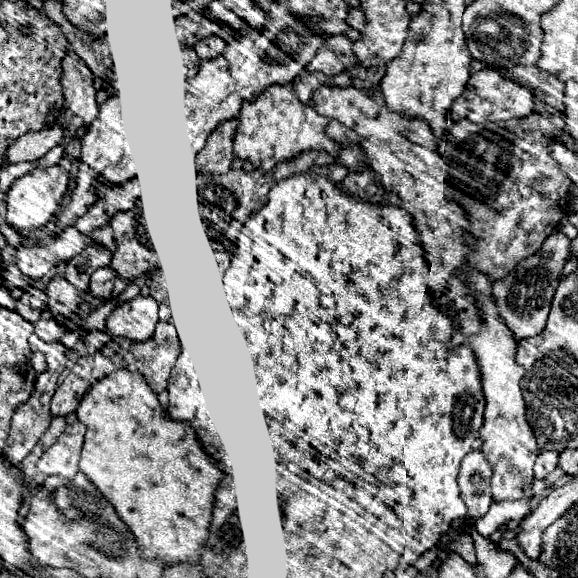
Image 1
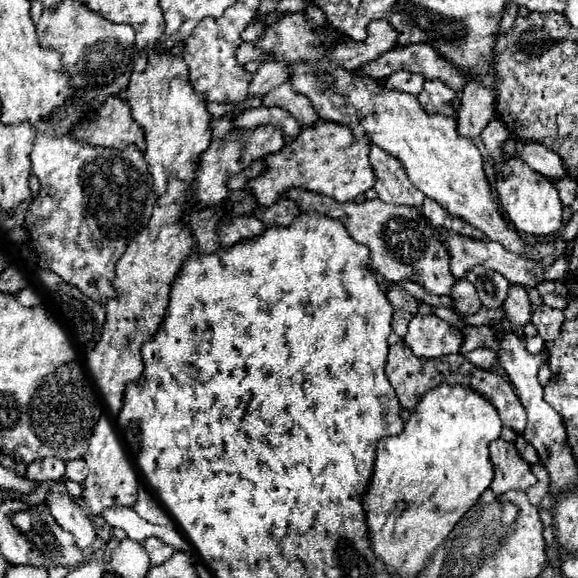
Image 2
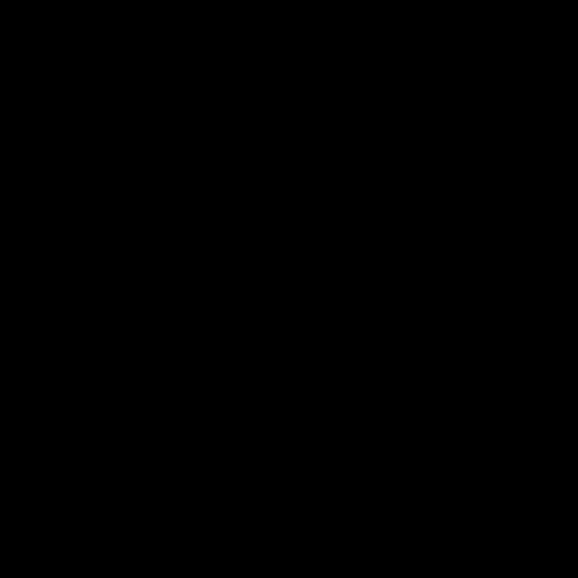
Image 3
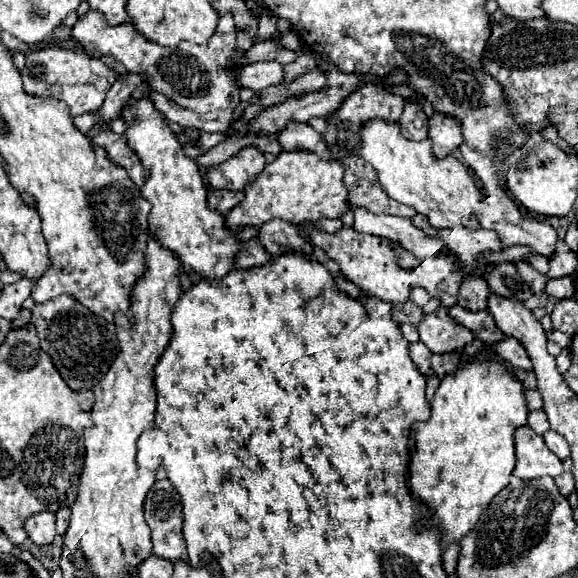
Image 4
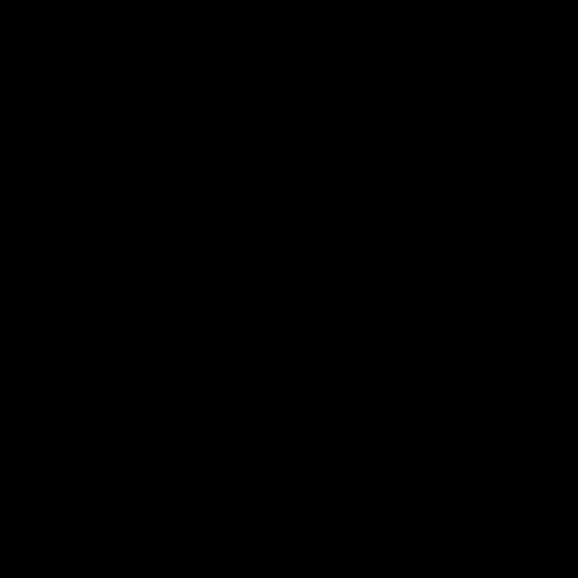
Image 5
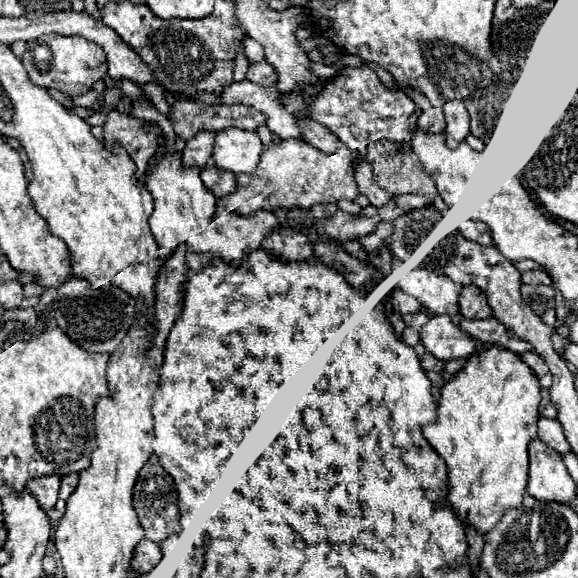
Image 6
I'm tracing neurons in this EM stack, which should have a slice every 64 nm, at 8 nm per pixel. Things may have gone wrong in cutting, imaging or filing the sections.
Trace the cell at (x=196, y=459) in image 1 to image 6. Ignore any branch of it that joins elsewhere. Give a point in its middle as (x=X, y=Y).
(x=486, y=414)

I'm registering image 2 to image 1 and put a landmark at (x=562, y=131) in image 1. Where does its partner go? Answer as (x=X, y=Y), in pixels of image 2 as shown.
(x=33, y=167)

